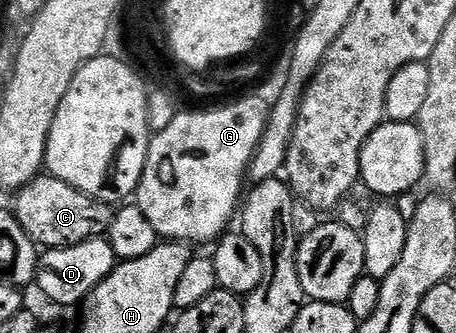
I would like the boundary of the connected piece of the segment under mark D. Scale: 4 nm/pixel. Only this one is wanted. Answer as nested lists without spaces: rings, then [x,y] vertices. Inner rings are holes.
[[[95,236],[65,248],[49,248],[39,253],[35,287],[48,300],[64,308],[83,305],[83,302],[105,278],[115,270],[118,261],[110,242],[104,236]]]

